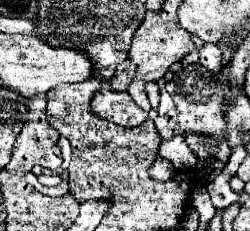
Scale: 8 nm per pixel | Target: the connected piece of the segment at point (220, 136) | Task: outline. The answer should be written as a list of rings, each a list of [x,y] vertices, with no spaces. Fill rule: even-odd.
[[[191,64],[191,66],[183,66],[179,72],[175,72],[173,80],[165,84],[165,90],[171,94],[175,106],[165,116],[155,118],[155,126],[157,126],[157,132],[161,134],[161,138],[169,140],[171,136],[185,134],[185,132],[209,134],[221,146],[221,162],[227,164],[227,160],[231,156],[231,146],[227,144],[227,122],[225,122],[227,104],[225,104],[223,82],[213,72],[209,72],[205,66]]]

